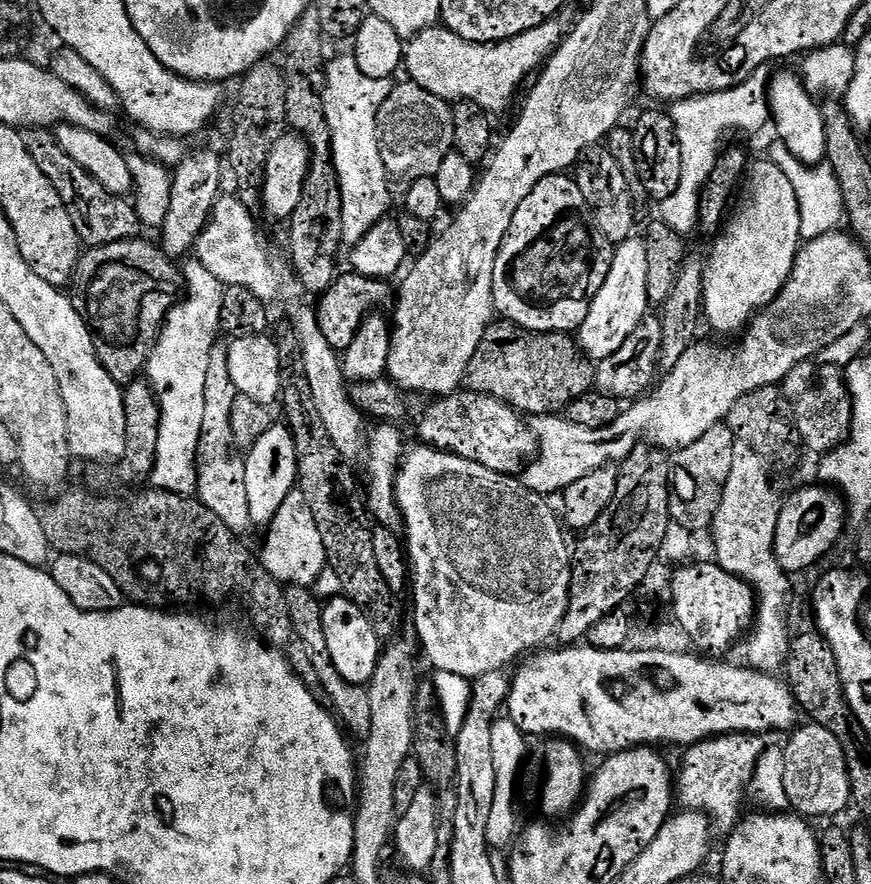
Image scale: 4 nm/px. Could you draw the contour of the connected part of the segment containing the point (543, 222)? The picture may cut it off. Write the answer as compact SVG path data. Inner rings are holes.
M568 174L542 178L542 182L526 194L514 218L510 218L510 230L506 230L506 238L496 255L492 297L497 313L507 323L531 332L575 333L582 322L586 322L586 314L598 290L602 290L606 274L610 274L613 251L613 244L604 237L602 230L598 230L575 179Z

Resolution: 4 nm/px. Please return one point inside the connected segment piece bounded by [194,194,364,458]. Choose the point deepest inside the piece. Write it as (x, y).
(229, 247)

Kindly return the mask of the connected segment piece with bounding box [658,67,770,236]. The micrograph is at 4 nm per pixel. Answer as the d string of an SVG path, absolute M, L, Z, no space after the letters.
M767 67L759 68L746 82L738 86L728 88L724 92L702 92L688 97L687 100L678 100L671 105L670 115L676 133L678 142L681 144L682 154L682 180L679 183L678 190L658 204L661 221L683 236L689 236L697 231L699 222L700 193L704 190L704 185L708 183L715 170L716 164L720 161L722 147L720 143L727 138L731 132L760 132L764 127L770 124L770 109L768 107L768 85L770 83L770 72Z

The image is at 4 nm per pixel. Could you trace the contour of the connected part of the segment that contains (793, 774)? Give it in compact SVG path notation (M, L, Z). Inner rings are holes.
M811 722L797 727L783 745L786 758L786 798L801 817L836 816L852 804L850 774L846 770L846 754L838 746L838 738L820 724Z

